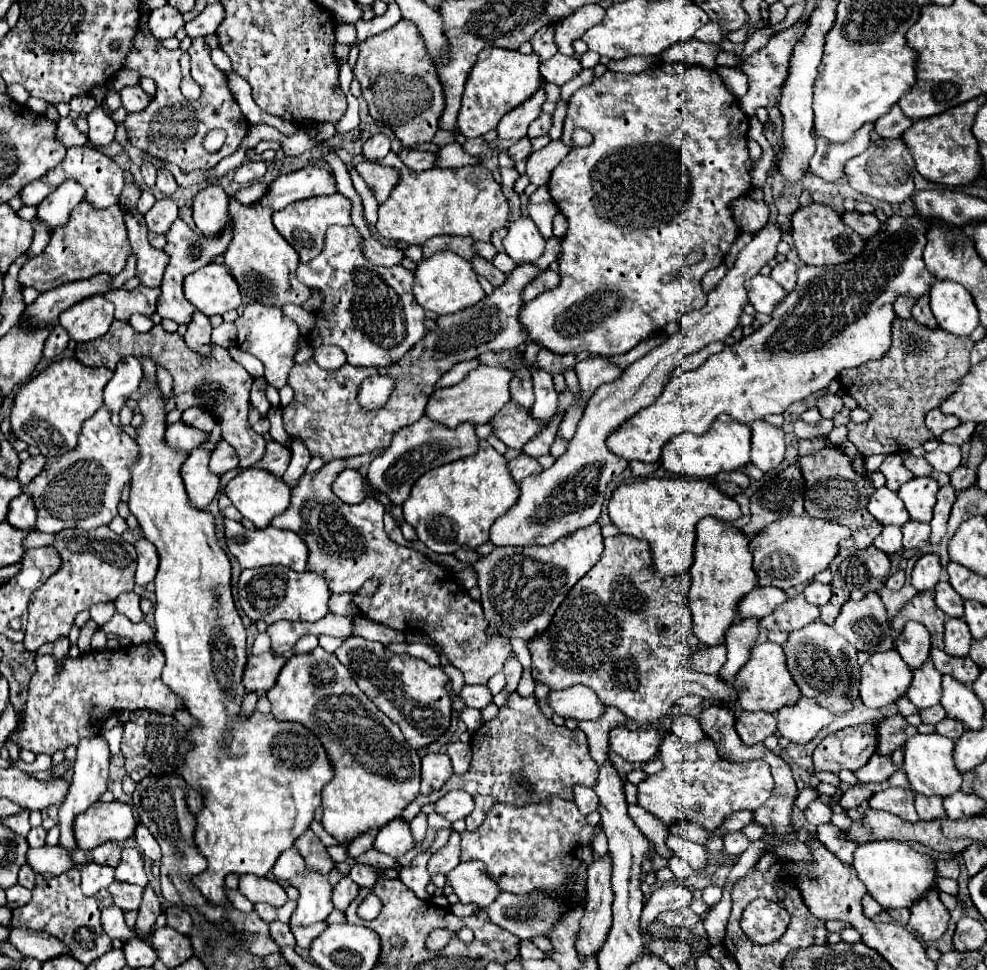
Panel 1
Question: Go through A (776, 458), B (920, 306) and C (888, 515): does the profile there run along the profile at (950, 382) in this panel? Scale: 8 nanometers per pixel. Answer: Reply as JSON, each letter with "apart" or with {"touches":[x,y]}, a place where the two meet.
{"A":"apart","B":{"touches":[923,325]},"C":"apart"}

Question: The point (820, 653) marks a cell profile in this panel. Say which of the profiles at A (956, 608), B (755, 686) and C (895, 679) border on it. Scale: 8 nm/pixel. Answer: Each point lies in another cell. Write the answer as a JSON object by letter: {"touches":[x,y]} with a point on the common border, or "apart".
{"A":"apart","B":{"touches":[790,672]},"C":{"touches":[859,681]}}

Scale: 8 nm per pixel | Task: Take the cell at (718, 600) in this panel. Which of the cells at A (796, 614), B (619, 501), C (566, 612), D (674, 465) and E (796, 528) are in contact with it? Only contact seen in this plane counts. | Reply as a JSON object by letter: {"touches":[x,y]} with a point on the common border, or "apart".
{"A":"apart","B":{"touches":[696,534]},"C":{"touches":[689,603]},"D":"apart","E":{"touches":[751,562]}}

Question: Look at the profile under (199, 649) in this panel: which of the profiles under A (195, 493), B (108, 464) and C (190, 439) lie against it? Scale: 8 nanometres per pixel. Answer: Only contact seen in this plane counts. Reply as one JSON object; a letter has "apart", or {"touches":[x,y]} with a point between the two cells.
{"A":{"touches":[185,489]},"B":{"touches":[136,460]},"C":{"touches":[170,446]}}

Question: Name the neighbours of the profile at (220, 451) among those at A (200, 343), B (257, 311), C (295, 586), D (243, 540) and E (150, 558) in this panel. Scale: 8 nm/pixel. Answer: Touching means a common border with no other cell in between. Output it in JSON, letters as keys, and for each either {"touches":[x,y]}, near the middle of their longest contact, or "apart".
{"A":"apart","B":"apart","C":"apart","D":"apart","E":"apart"}

